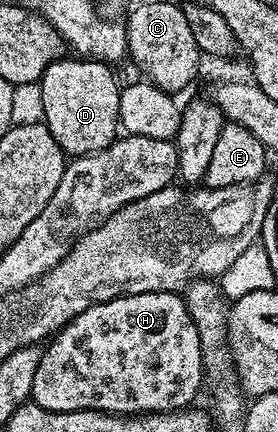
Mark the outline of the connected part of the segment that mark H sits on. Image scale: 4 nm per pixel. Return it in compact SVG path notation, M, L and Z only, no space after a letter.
M150 292L149 294L126 294L111 298L109 302L94 302L90 308L74 316L65 326L55 331L54 337L43 347L38 372L34 372L34 388L31 401L37 402L42 408L54 412L74 412L75 410L100 410L103 414L119 414L121 416L139 416L142 414L170 414L174 410L182 410L193 405L196 393L202 390L205 381L202 348L198 340L198 328L194 328L194 320L188 311L187 301L179 293Z

